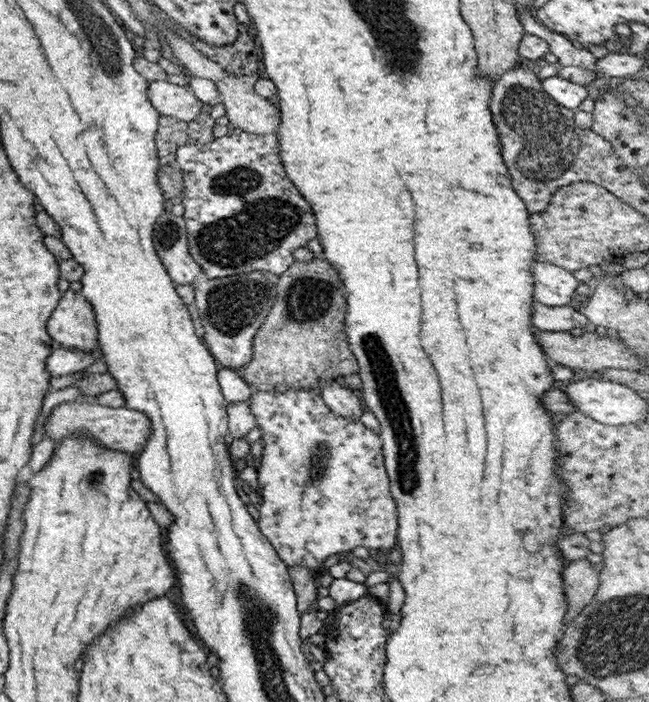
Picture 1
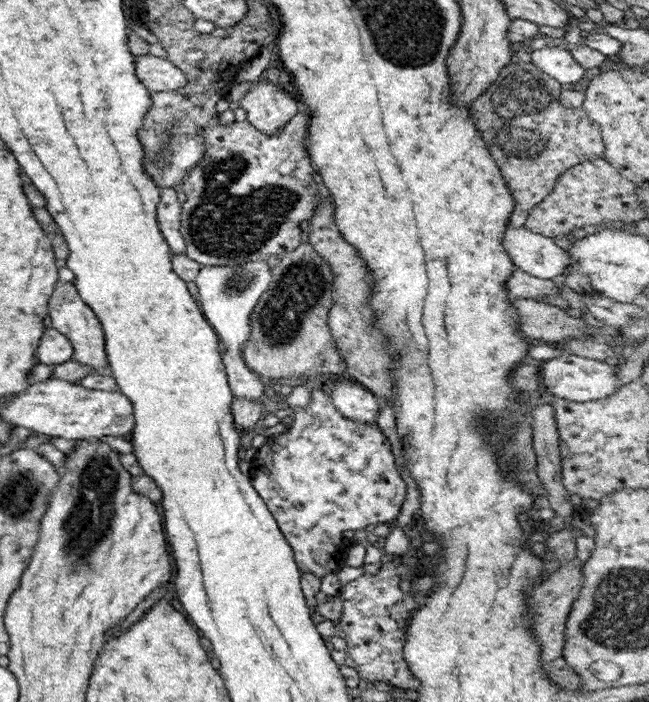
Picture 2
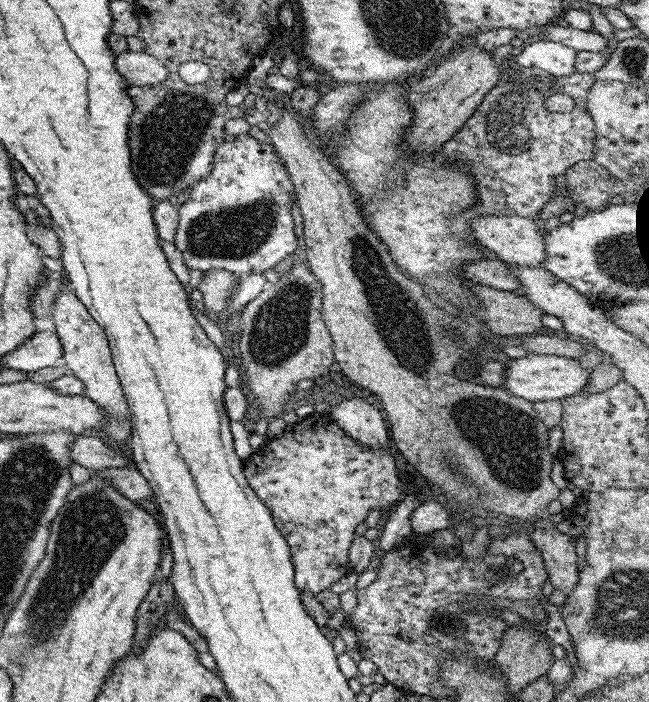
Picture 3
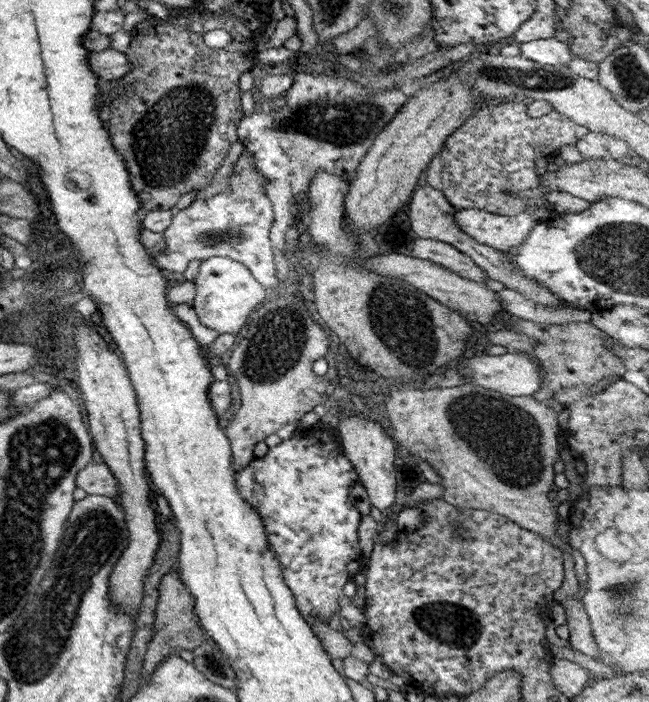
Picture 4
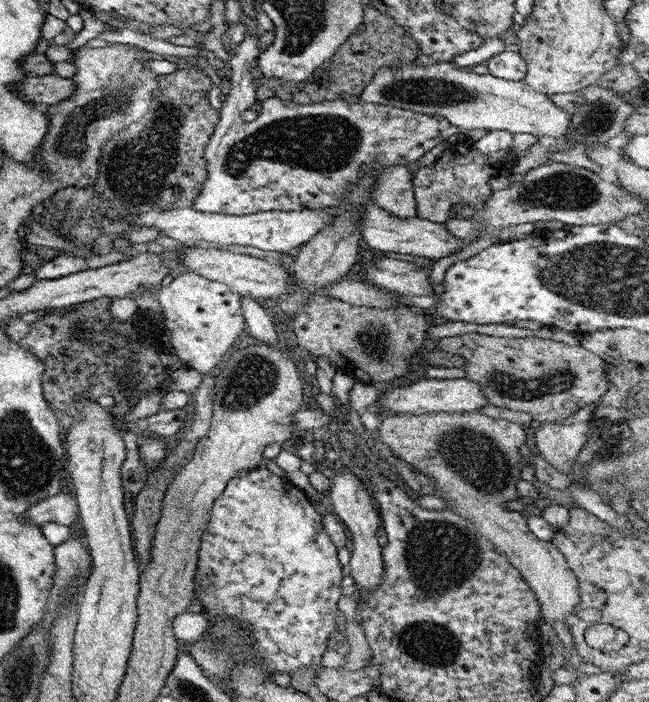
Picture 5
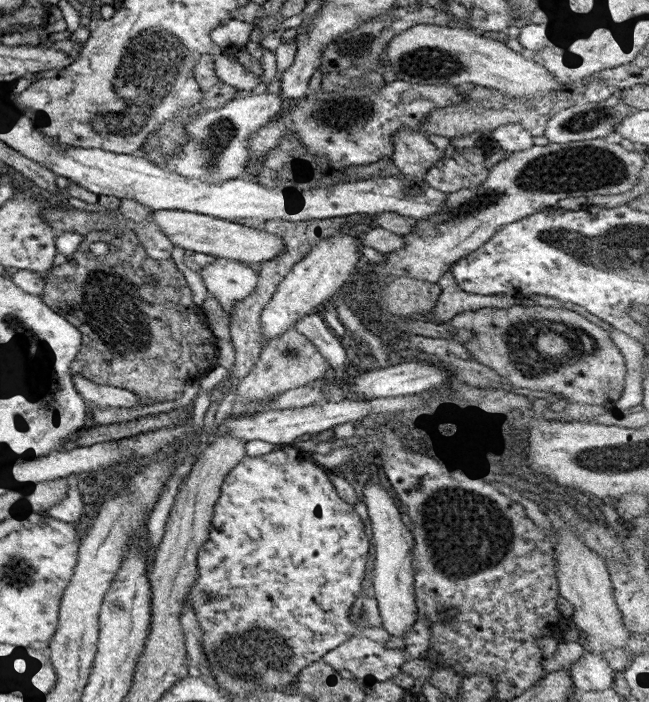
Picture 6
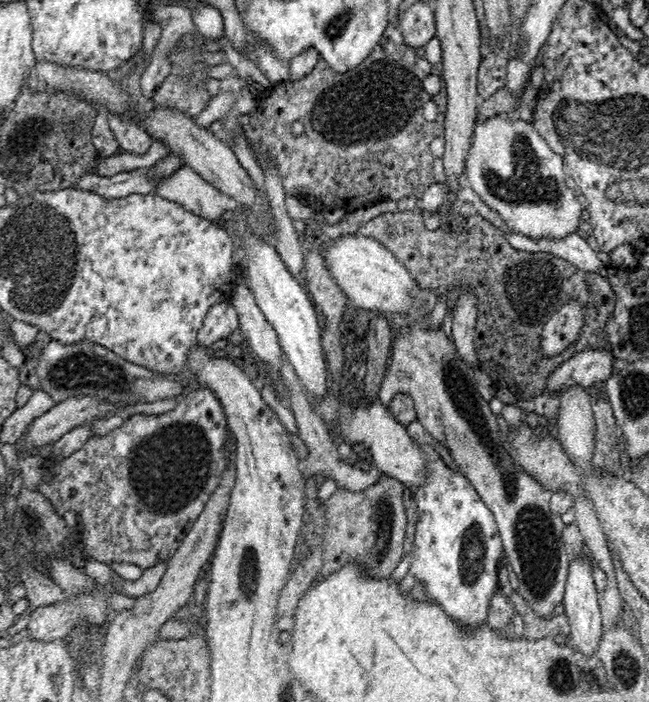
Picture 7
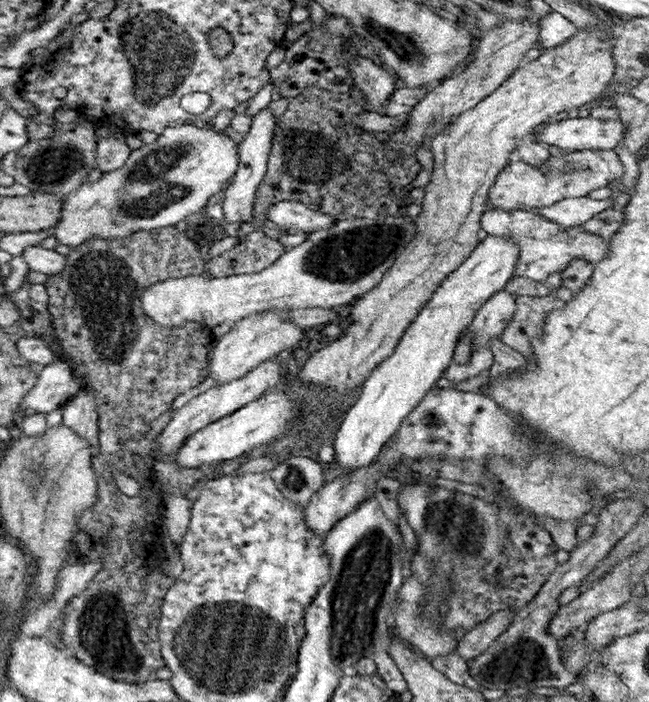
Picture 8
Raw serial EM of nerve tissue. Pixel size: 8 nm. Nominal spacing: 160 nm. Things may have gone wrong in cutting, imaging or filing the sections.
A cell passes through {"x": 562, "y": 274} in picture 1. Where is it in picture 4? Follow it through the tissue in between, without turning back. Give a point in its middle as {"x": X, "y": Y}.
{"x": 506, "y": 232}

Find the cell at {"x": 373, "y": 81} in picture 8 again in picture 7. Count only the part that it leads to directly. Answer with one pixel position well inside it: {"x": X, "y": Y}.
{"x": 588, "y": 366}

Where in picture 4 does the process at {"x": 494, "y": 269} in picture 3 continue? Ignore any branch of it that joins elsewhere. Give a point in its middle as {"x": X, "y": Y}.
{"x": 447, "y": 257}

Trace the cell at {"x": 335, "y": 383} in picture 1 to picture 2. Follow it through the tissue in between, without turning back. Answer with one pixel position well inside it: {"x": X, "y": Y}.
{"x": 355, "y": 403}

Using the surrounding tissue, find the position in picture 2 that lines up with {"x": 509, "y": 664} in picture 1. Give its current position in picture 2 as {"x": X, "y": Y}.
{"x": 513, "y": 642}

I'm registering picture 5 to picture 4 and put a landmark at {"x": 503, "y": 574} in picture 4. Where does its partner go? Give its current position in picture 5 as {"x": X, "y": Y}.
{"x": 480, "y": 597}

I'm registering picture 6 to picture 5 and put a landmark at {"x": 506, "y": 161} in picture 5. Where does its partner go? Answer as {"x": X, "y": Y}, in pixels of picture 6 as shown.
{"x": 534, "y": 139}

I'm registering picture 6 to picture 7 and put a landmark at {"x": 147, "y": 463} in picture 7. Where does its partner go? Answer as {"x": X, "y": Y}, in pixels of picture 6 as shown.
{"x": 462, "y": 553}

